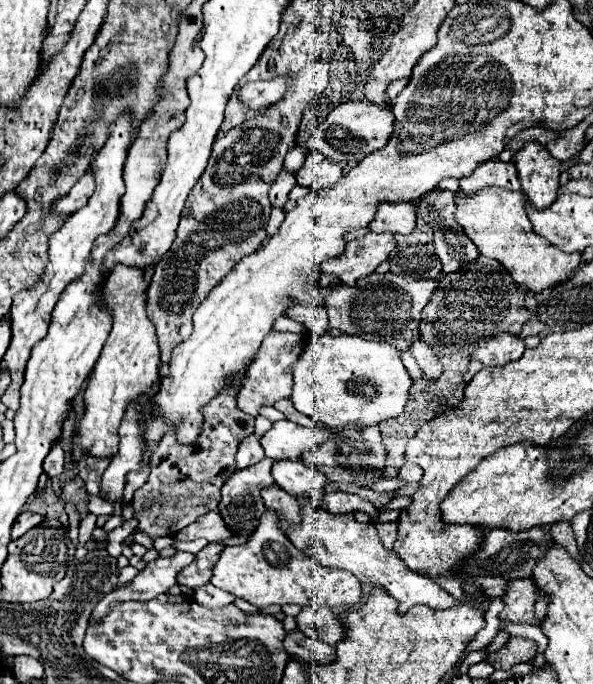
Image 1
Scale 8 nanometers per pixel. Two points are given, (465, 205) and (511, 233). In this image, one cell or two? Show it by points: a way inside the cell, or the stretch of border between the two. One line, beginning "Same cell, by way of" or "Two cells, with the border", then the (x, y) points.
Same cell, by way of (494, 209)

